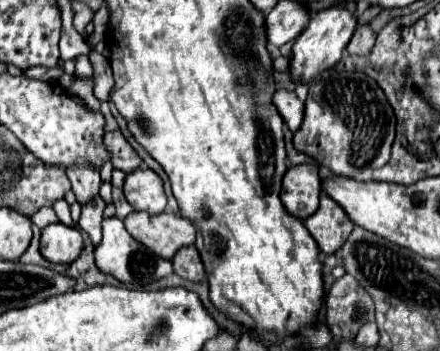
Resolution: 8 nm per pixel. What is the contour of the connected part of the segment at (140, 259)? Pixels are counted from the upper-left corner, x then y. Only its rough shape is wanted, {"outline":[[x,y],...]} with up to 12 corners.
{"outline":[[104,219],[96,267],[122,283],[150,285],[172,263]]}

